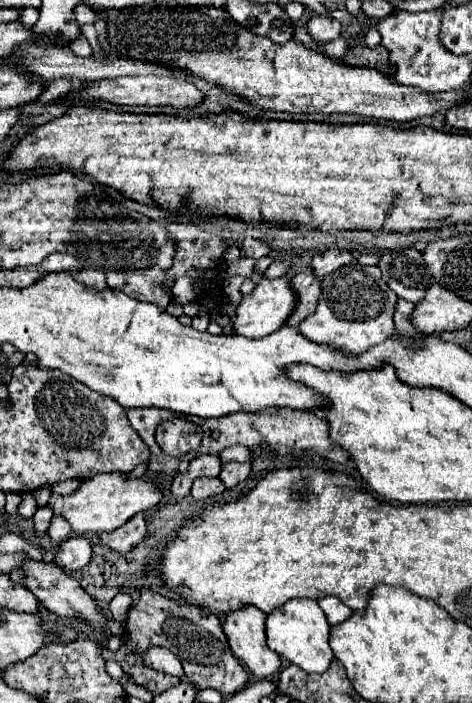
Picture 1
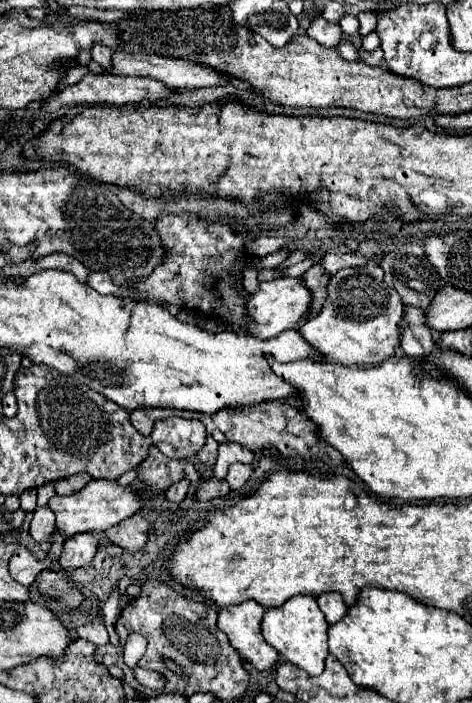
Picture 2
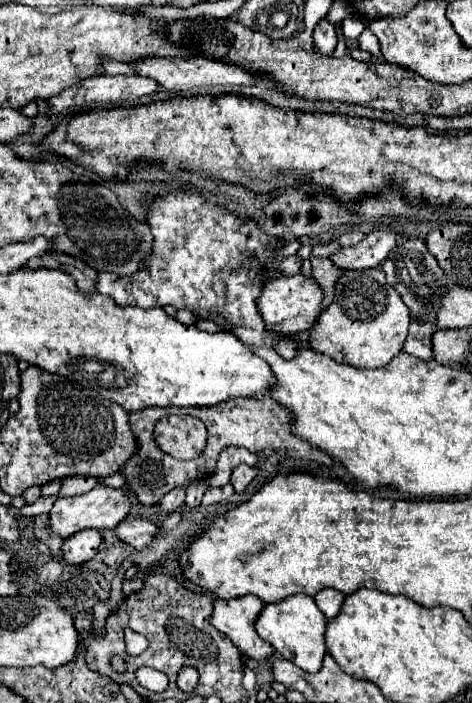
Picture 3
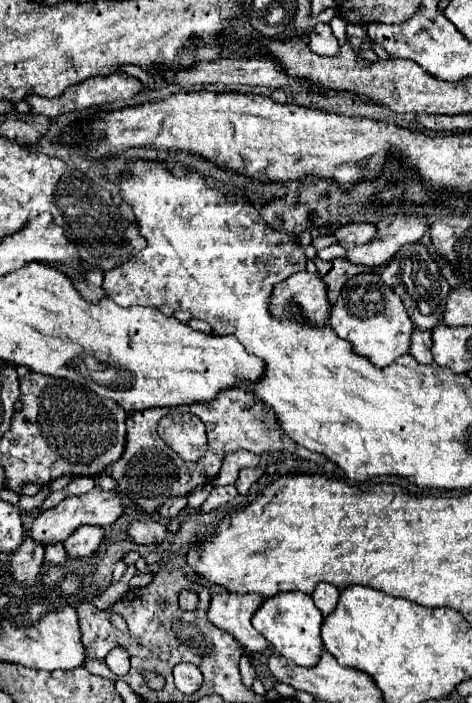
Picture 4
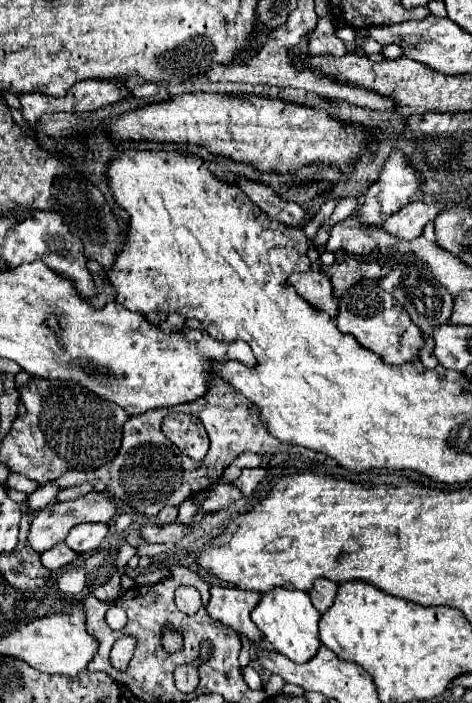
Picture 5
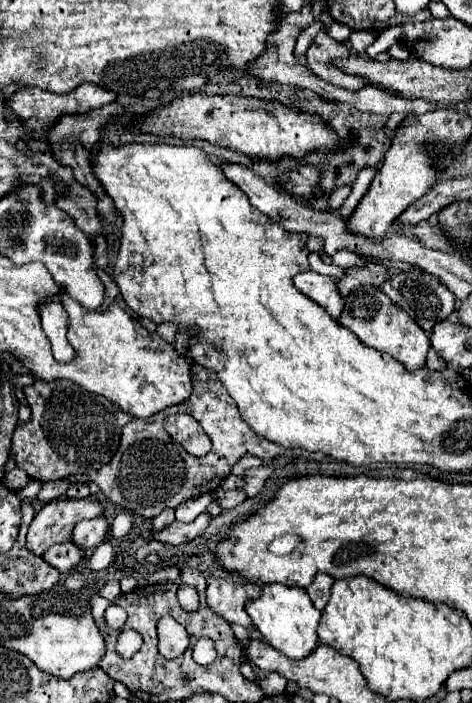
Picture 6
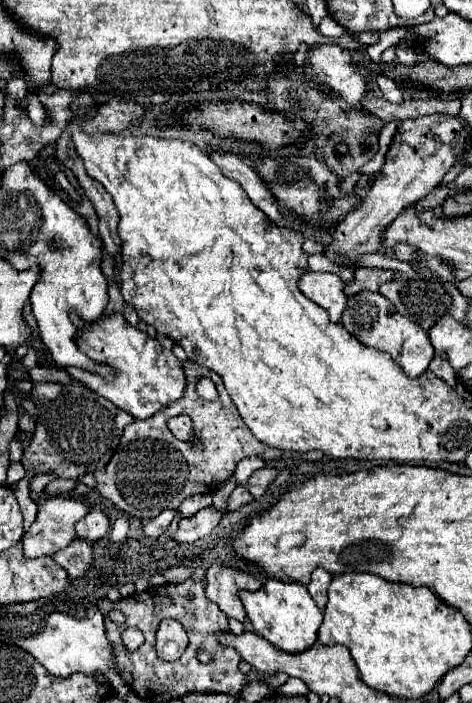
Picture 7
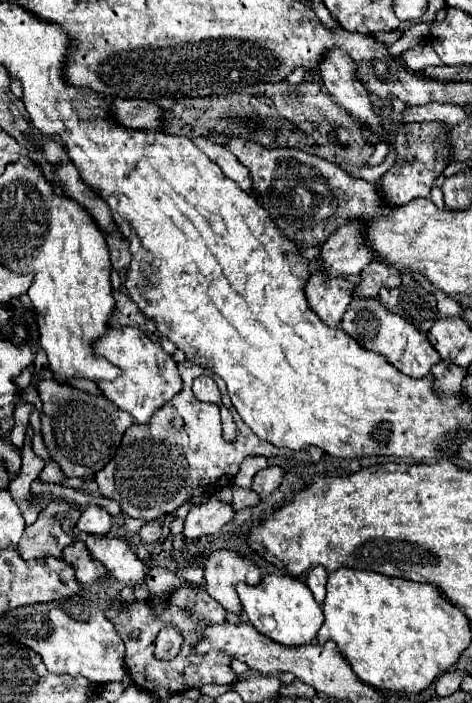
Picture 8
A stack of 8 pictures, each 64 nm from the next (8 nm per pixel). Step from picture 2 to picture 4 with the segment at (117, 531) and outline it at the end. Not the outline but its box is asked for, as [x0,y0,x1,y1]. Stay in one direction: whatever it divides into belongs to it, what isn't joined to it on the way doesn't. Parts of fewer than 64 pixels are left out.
[128,522,174,544]

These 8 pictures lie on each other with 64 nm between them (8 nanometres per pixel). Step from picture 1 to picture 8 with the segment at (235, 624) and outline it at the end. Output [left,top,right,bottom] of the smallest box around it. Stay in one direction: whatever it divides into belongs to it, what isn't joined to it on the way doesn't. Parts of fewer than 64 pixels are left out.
[204,550,260,616]

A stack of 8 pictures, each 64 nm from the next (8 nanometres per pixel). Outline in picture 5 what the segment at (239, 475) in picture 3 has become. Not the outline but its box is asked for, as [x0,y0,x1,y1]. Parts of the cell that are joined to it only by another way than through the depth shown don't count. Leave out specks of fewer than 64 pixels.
[240,468,266,496]

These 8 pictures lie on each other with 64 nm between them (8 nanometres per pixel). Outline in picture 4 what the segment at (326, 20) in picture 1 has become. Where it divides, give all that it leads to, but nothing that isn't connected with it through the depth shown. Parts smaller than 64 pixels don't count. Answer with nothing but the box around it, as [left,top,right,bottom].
[308,24,338,56]

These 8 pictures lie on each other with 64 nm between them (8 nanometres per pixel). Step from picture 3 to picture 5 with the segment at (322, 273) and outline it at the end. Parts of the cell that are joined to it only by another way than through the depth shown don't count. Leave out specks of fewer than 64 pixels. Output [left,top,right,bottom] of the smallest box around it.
[318,256,382,298]

